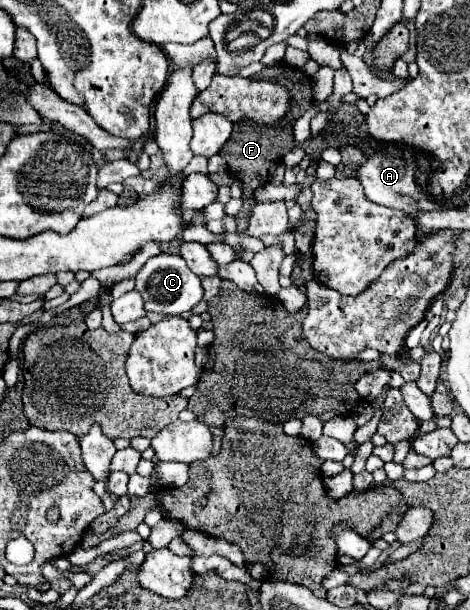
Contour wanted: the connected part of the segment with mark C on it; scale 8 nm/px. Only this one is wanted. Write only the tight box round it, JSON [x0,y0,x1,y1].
[136,252,202,314]

